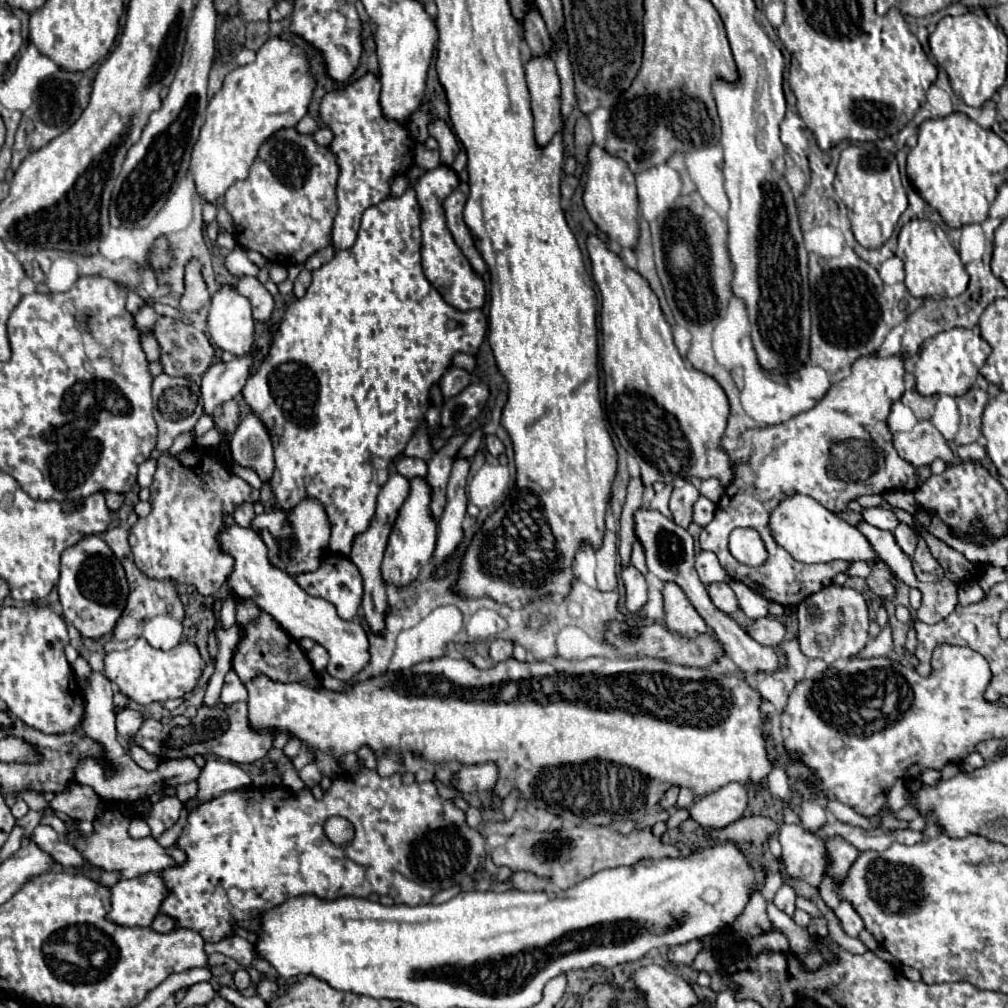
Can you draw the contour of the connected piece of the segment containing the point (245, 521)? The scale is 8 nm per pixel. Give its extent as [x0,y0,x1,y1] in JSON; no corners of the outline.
[234,503,256,527]

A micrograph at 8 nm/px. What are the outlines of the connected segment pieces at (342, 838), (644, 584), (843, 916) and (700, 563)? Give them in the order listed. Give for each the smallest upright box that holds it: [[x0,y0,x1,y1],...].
[[324,817,354,845],[620,565,648,613],[834,901,864,937],[696,551,730,585]]

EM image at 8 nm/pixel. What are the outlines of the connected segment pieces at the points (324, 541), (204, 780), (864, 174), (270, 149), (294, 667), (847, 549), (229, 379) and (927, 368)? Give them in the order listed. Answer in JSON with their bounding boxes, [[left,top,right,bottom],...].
[[282,499,330,575],[184,761,250,809],[836,143,908,249],[224,129,338,265],[232,613,320,687],[768,495,876,563],[202,353,256,413],[914,329,991,397]]

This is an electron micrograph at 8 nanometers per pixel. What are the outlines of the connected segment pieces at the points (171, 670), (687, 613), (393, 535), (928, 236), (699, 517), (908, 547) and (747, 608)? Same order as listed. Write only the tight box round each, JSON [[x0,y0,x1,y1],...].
[[104,639,204,705],[662,581,708,637],[382,477,438,587],[896,219,968,297],[692,497,716,527],[894,523,916,557],[730,581,770,619]]

